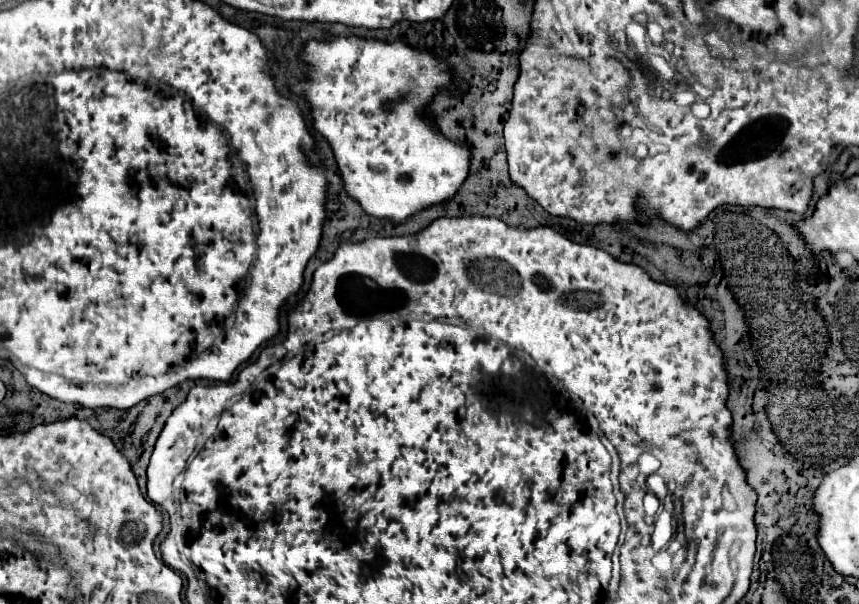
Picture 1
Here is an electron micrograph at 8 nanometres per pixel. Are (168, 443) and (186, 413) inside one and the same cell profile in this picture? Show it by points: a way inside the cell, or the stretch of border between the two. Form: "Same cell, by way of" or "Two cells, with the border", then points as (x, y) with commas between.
Same cell, by way of (171, 436)

